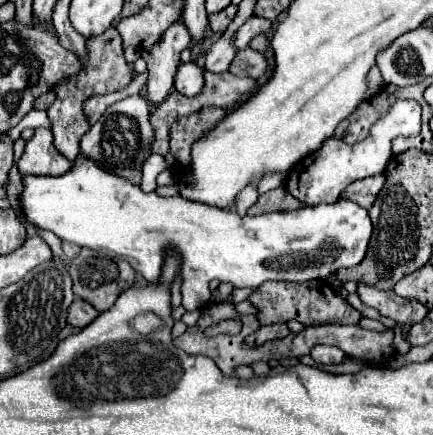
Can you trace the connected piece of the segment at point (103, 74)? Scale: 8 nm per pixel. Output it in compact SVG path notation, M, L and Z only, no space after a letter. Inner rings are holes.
M114 27L106 29L104 35L88 39L86 45L88 45L88 59L84 63L84 69L54 89L56 101L48 109L48 117L52 121L52 133L54 133L54 147L62 155L66 155L66 159L70 161L74 161L80 155L80 139L90 129L90 123L84 119L84 113L82 113L82 103L92 95L104 95L104 93L118 91L126 87L134 77L132 67L124 59L122 39ZM102 43L104 43L104 53L102 53Z

